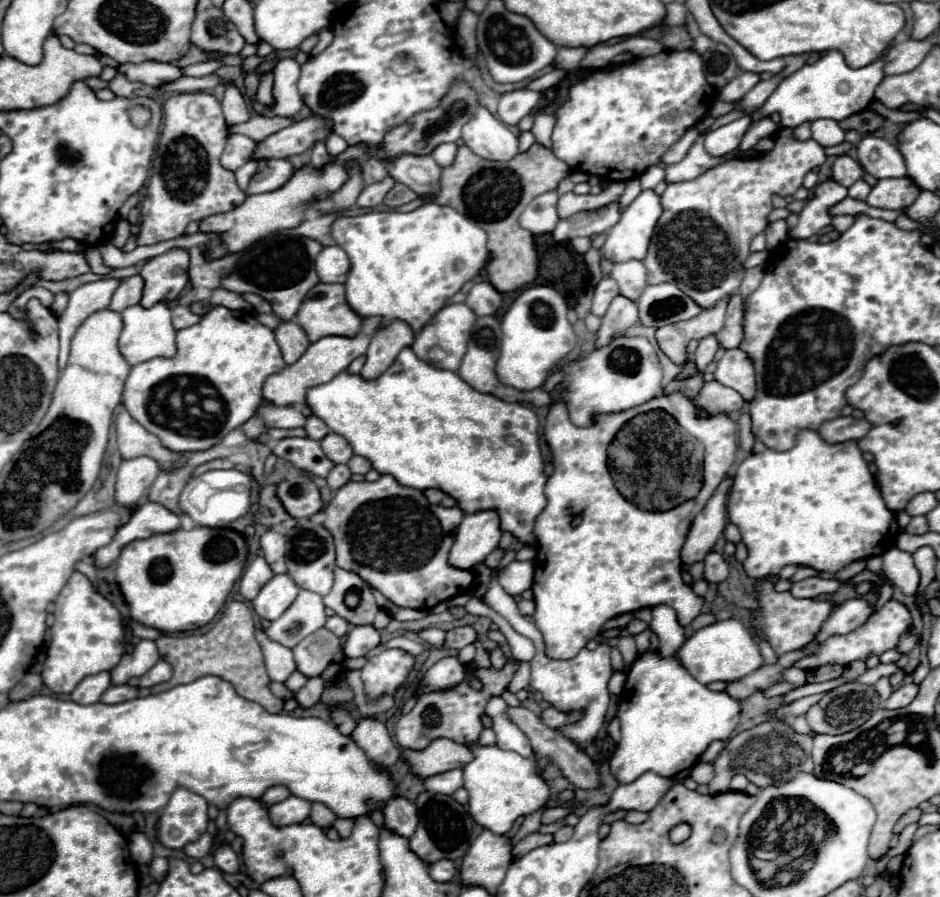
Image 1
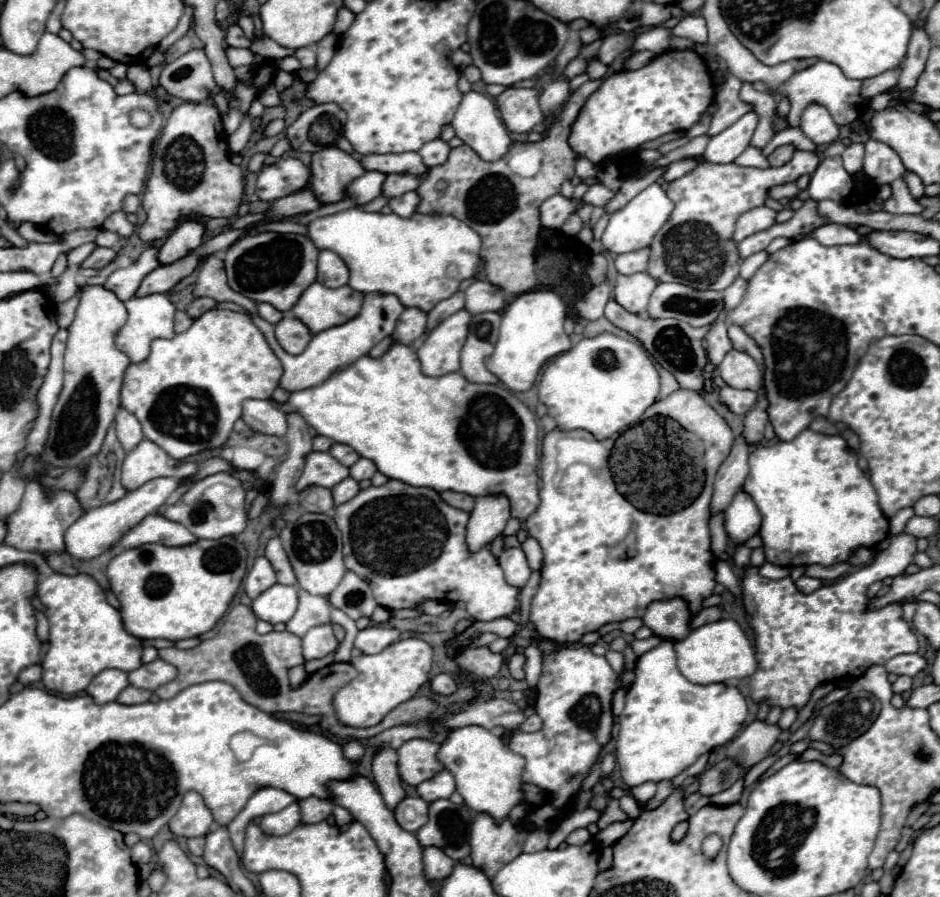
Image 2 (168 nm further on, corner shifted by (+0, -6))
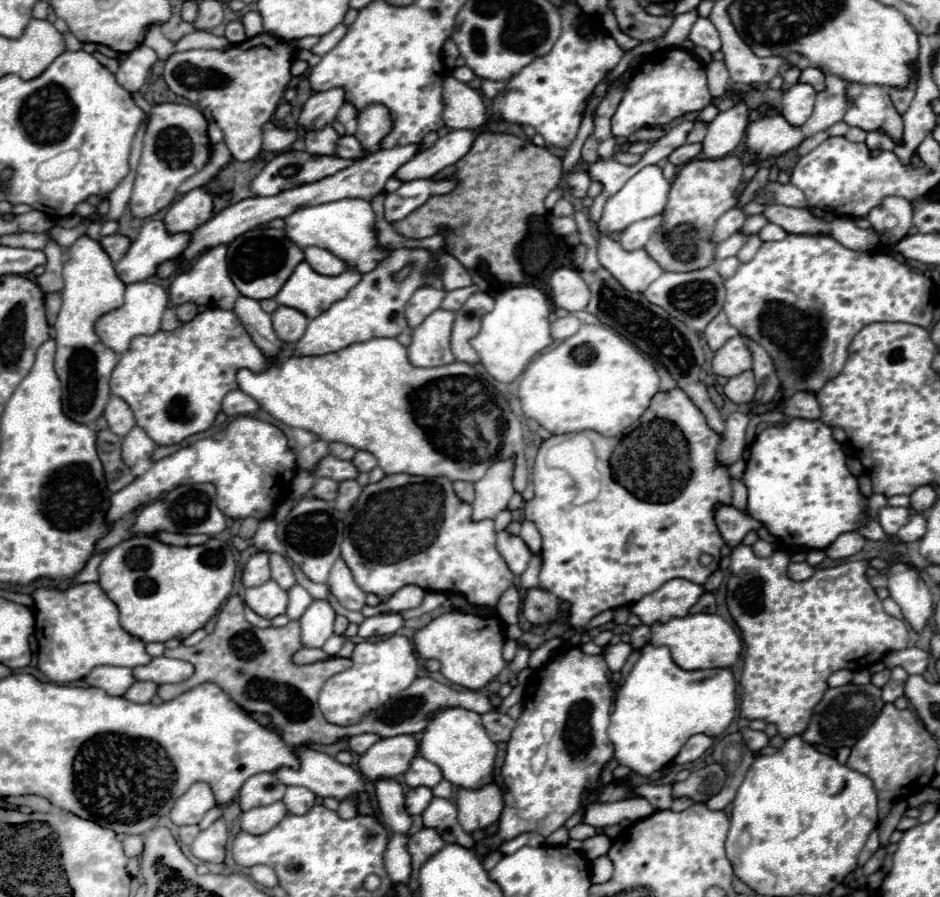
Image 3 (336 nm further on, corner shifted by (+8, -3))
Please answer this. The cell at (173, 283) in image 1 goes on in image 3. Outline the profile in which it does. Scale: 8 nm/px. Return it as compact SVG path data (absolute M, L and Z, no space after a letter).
M193 189L175 201L165 215L169 233L193 233L213 215L213 195L205 189Z

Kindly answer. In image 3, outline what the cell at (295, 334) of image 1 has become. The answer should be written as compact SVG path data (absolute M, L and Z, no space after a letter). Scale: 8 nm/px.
M277 307L271 317L273 317L273 329L285 345L297 343L309 323L309 319L301 311L291 307Z

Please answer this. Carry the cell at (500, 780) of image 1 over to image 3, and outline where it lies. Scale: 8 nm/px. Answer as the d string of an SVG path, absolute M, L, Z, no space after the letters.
M445 709L427 725L419 743L419 753L435 763L443 771L443 777L455 787L477 789L477 785L485 785L485 781L493 777L497 745L489 741L489 735L481 725L481 715L467 709Z

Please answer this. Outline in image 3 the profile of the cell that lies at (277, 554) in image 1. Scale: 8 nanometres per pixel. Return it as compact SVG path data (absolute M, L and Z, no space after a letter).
M271 553L269 555L269 565L271 565L271 579L277 581L283 589L289 589L289 587L295 585L293 569L281 553Z

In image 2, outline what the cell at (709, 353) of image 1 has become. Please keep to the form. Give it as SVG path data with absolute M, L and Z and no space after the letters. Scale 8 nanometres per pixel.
M723 318L711 324L705 338L707 338L707 354L713 364L719 364L723 356L733 348L733 342L727 336L727 322Z

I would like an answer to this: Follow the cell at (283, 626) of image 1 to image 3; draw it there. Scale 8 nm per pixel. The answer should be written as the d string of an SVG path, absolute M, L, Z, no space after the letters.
M293 585L289 589L289 605L287 605L287 617L291 621L297 621L301 617L301 613L305 613L305 609L313 603L311 595L301 587L301 585Z

